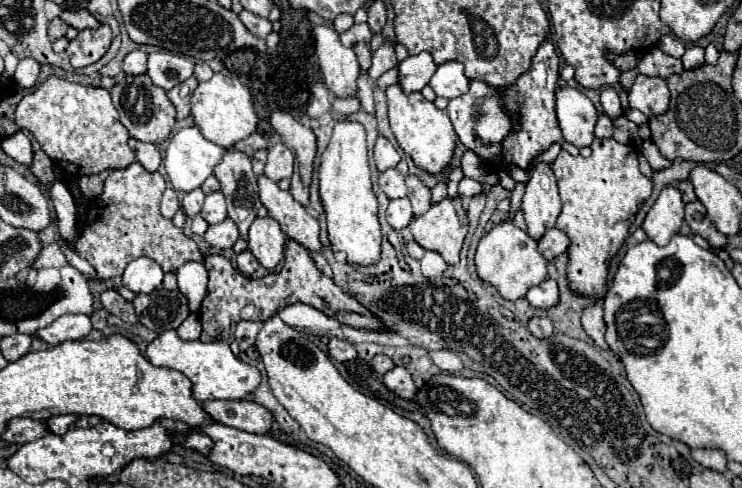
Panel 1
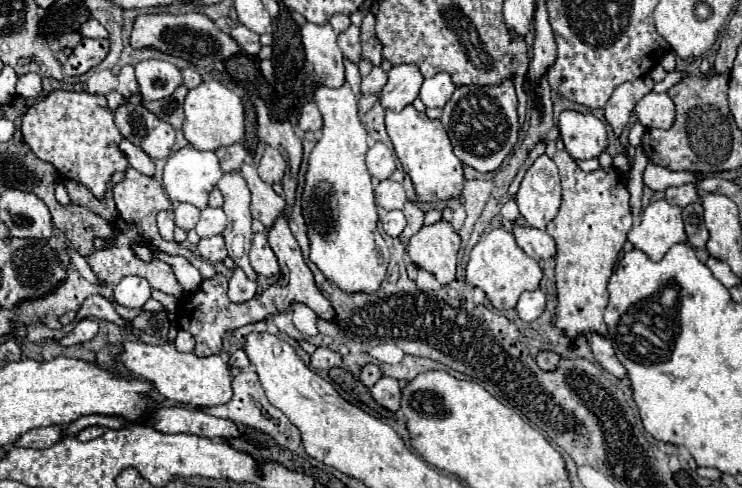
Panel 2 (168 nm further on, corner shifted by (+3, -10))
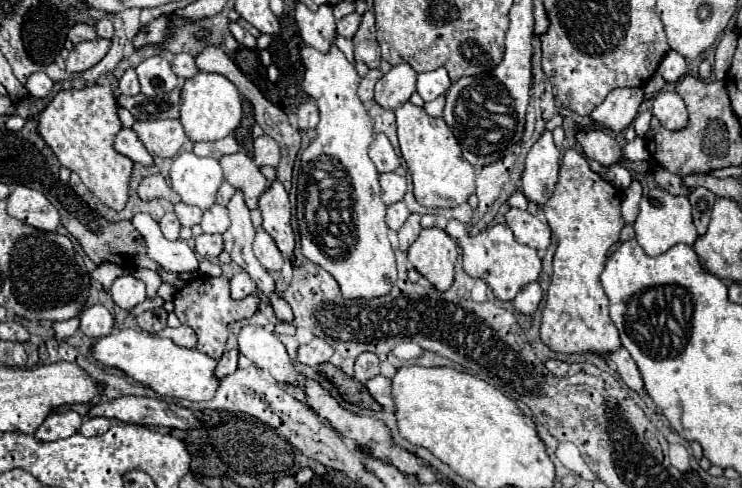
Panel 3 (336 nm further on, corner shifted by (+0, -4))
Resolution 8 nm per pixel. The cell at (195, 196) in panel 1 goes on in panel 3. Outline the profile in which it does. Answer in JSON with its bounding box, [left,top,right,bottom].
[175,202,203,226]

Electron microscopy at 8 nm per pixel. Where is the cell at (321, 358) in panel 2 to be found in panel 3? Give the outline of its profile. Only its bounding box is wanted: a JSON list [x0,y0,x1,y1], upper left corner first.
[297,338,333,366]

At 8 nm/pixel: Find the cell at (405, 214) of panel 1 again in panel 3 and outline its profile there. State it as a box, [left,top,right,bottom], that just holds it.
[387,202,411,232]

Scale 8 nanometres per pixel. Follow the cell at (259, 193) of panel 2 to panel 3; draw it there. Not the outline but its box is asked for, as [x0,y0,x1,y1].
[219,152,269,210]

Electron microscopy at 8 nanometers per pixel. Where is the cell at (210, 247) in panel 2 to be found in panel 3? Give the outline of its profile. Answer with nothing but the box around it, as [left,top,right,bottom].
[195,234,223,258]

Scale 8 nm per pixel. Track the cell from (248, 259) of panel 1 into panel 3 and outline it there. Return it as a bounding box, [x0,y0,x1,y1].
[231,272,255,300]

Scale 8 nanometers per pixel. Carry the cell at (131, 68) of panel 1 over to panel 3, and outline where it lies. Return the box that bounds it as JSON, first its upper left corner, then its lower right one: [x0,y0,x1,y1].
[119,68,139,96]

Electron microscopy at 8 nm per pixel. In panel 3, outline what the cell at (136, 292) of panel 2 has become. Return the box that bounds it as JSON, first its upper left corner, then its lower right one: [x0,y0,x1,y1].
[109,274,147,308]

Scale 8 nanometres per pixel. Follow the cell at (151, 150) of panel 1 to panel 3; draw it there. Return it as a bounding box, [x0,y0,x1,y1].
[113,128,153,166]

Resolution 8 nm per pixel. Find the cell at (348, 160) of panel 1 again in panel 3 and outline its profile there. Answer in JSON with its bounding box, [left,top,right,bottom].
[297,44,397,298]

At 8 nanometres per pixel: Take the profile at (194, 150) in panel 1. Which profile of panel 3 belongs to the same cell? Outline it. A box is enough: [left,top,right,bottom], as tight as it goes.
[171,152,223,210]

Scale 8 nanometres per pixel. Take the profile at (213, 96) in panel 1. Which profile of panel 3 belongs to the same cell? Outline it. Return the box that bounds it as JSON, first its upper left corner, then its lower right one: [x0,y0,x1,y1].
[181,72,241,140]

